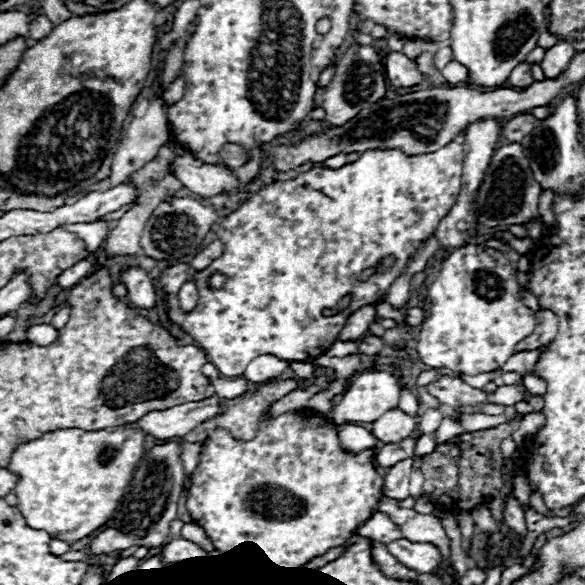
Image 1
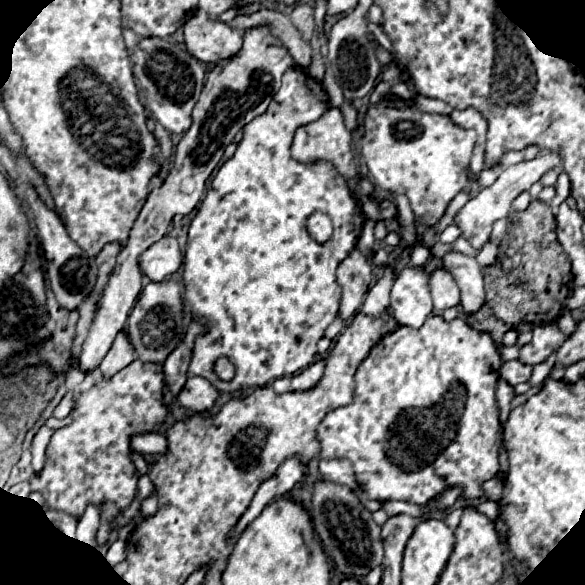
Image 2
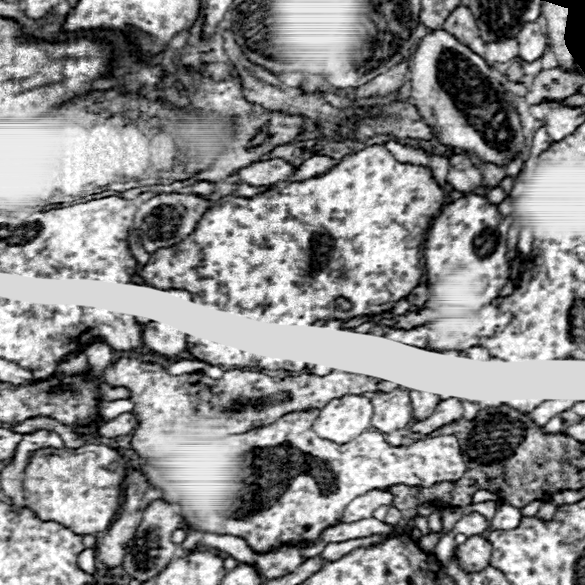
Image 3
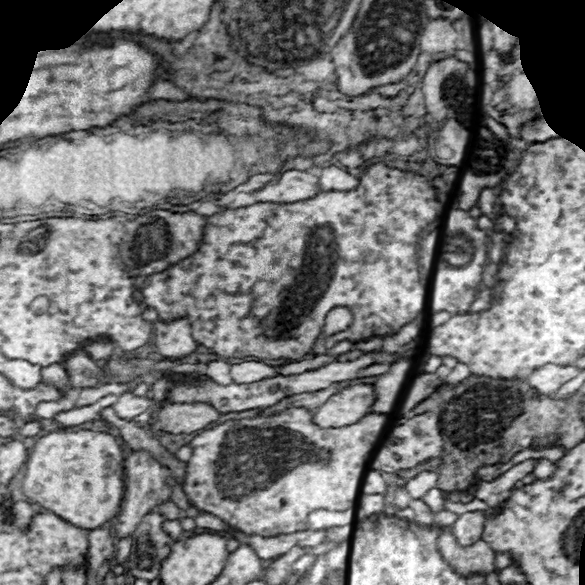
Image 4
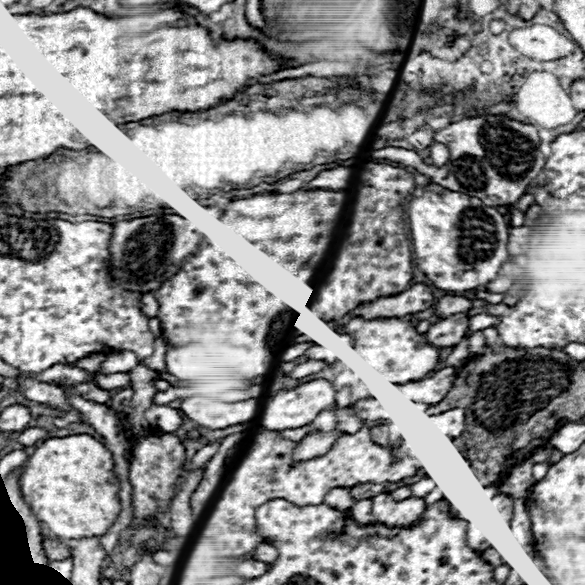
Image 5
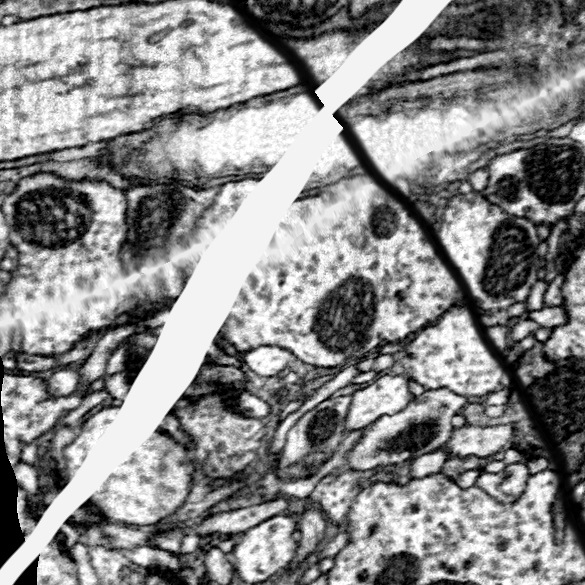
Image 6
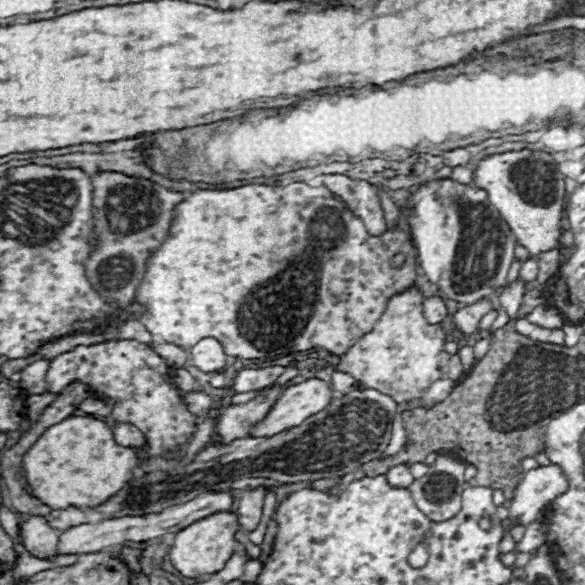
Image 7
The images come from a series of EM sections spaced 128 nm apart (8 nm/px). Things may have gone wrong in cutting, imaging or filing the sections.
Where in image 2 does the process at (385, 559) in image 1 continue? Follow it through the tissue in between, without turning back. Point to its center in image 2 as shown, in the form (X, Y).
(573, 373)

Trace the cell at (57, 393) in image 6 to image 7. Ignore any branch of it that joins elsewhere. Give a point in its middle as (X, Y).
(34, 377)

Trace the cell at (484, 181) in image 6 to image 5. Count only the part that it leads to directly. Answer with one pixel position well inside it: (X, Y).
(440, 153)

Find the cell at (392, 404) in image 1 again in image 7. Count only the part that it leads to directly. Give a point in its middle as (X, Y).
(309, 397)

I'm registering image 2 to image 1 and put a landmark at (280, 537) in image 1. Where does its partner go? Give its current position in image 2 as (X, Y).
(458, 454)

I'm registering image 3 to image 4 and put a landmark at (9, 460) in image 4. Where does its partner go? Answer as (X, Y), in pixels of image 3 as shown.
(8, 468)

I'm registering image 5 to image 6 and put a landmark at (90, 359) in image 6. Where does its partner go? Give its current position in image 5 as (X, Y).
(58, 384)

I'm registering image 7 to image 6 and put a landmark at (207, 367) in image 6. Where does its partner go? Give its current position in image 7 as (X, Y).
(136, 359)

